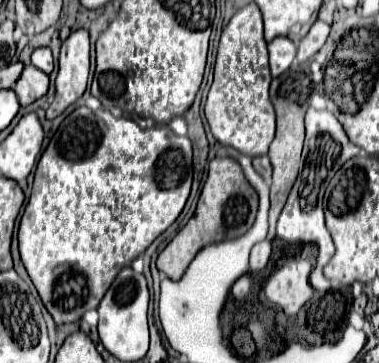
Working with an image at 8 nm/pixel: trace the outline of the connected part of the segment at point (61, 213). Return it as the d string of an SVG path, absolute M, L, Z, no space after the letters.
M79 106L75 108L57 128L55 136L51 138L49 146L45 148L37 170L35 170L35 180L33 180L33 190L29 196L29 202L25 206L25 212L21 216L21 226L19 226L19 252L21 252L21 260L27 268L29 278L33 280L45 308L49 310L49 314L53 316L53 320L57 324L67 324L67 322L77 322L87 310L97 308L101 298L105 296L105 292L109 290L111 282L115 280L115 276L125 268L131 266L131 262L135 260L135 256L139 256L141 252L147 250L147 246L159 236L163 234L181 214L189 192L191 192L191 180L193 180L193 152L191 152L191 140L187 136L177 136L169 130L167 124L161 126L153 126L153 128L141 128L137 122L127 120L127 118L115 118L111 112L107 110L97 110L93 116L93 110L89 110L87 106Z

